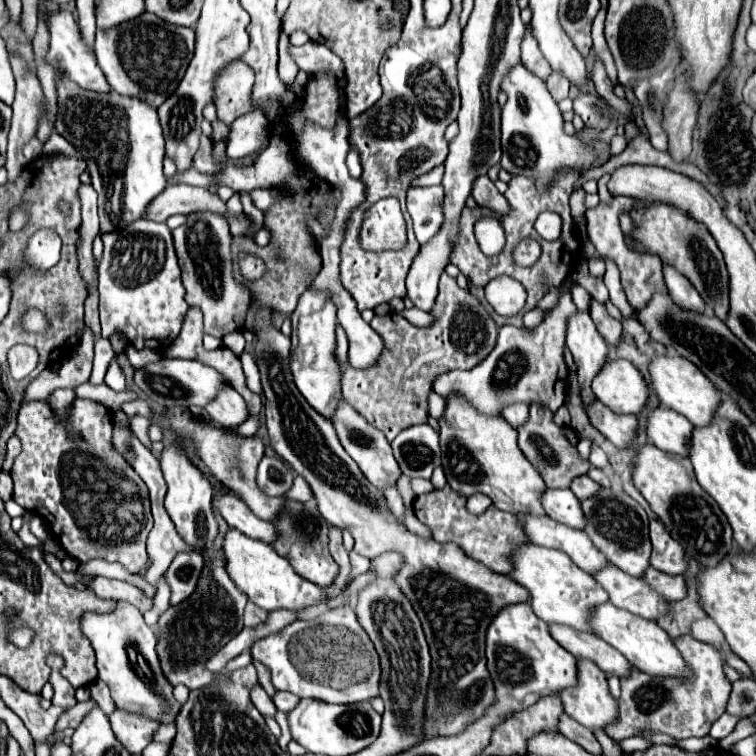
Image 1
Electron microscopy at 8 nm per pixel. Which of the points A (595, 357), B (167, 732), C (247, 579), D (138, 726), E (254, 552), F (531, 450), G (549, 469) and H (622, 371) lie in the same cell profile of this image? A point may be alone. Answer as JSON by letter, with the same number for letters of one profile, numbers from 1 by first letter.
{"A":1,"B":2,"C":3,"D":4,"E":3,"F":5,"G":5,"H":6}

